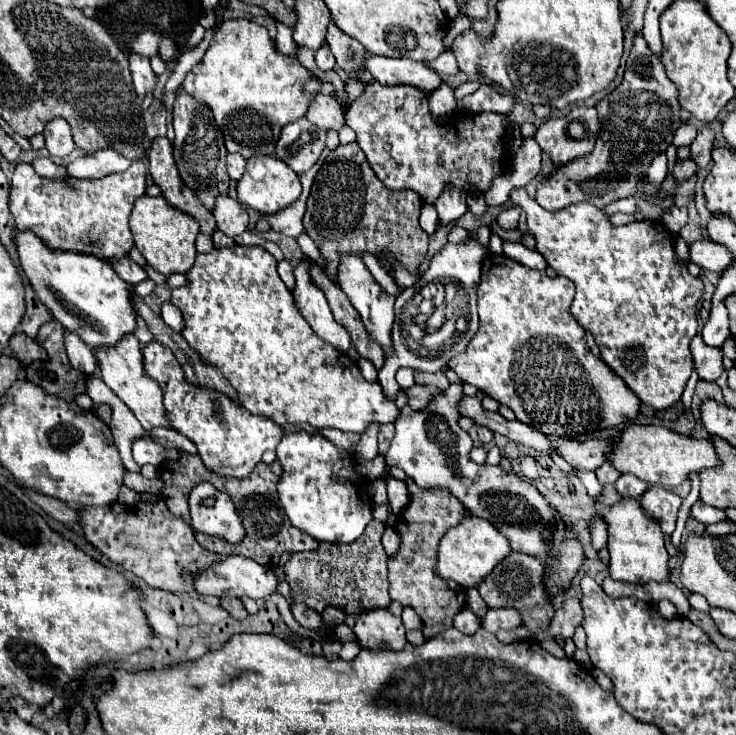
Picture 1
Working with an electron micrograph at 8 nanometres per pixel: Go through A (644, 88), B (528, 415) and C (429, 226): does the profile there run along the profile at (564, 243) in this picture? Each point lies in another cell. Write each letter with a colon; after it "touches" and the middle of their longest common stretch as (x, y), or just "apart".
A: touches (567, 206)
B: touches (621, 380)
C: apart

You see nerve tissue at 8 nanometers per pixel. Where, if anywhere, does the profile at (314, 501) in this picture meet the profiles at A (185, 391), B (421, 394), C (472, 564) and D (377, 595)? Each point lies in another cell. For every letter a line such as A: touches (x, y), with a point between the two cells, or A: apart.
A: touches (279, 440)
B: apart
C: apart
D: touches (350, 541)

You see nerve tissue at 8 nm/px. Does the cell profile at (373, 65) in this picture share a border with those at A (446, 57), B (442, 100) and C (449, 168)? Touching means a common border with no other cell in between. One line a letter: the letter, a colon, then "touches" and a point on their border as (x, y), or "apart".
A: touches (433, 70)
B: touches (437, 86)
C: touches (399, 84)

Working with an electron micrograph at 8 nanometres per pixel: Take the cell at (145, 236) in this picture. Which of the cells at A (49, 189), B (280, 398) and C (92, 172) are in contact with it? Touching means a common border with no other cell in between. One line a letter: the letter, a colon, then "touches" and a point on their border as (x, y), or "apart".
A: touches (128, 220)
B: touches (192, 265)
C: apart

